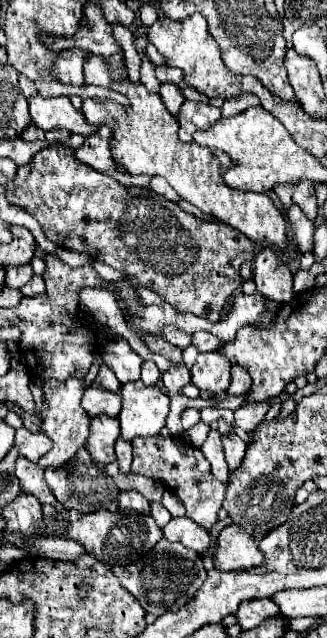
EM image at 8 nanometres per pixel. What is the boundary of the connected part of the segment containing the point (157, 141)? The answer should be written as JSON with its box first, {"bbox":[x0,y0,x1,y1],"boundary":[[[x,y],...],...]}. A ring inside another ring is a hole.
{"bbox":[82,56,286,250],"boundary":[[[98,56],[98,62],[94,62],[94,58],[86,58],[84,64],[84,84],[94,84],[94,86],[104,86],[110,90],[116,90],[120,94],[124,94],[128,98],[128,106],[120,106],[118,102],[112,100],[98,100],[98,98],[86,98],[82,100],[82,112],[86,116],[86,120],[90,124],[106,124],[108,128],[112,128],[114,138],[112,138],[112,156],[116,158],[116,162],[120,162],[124,166],[124,170],[128,170],[130,174],[146,174],[146,176],[164,176],[168,180],[168,184],[190,204],[194,204],[196,208],[200,208],[206,214],[212,214],[216,220],[226,222],[228,226],[244,232],[252,242],[256,244],[274,244],[278,250],[282,250],[286,246],[286,216],[274,206],[274,202],[266,196],[266,194],[256,194],[256,192],[240,192],[240,190],[232,190],[222,174],[226,168],[230,168],[232,160],[224,154],[224,152],[212,152],[212,150],[202,150],[198,144],[186,144],[180,142],[178,138],[178,120],[166,110],[162,98],[158,92],[150,92],[146,86],[142,86],[142,82],[130,82],[128,78],[122,80],[114,80],[110,76],[110,66],[106,62],[104,56]]]}

